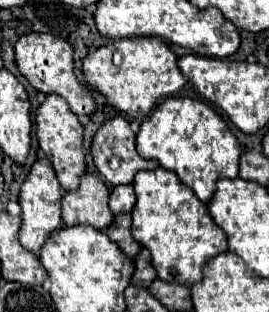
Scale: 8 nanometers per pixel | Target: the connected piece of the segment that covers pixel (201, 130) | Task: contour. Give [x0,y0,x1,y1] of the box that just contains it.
[137,97,241,203]

